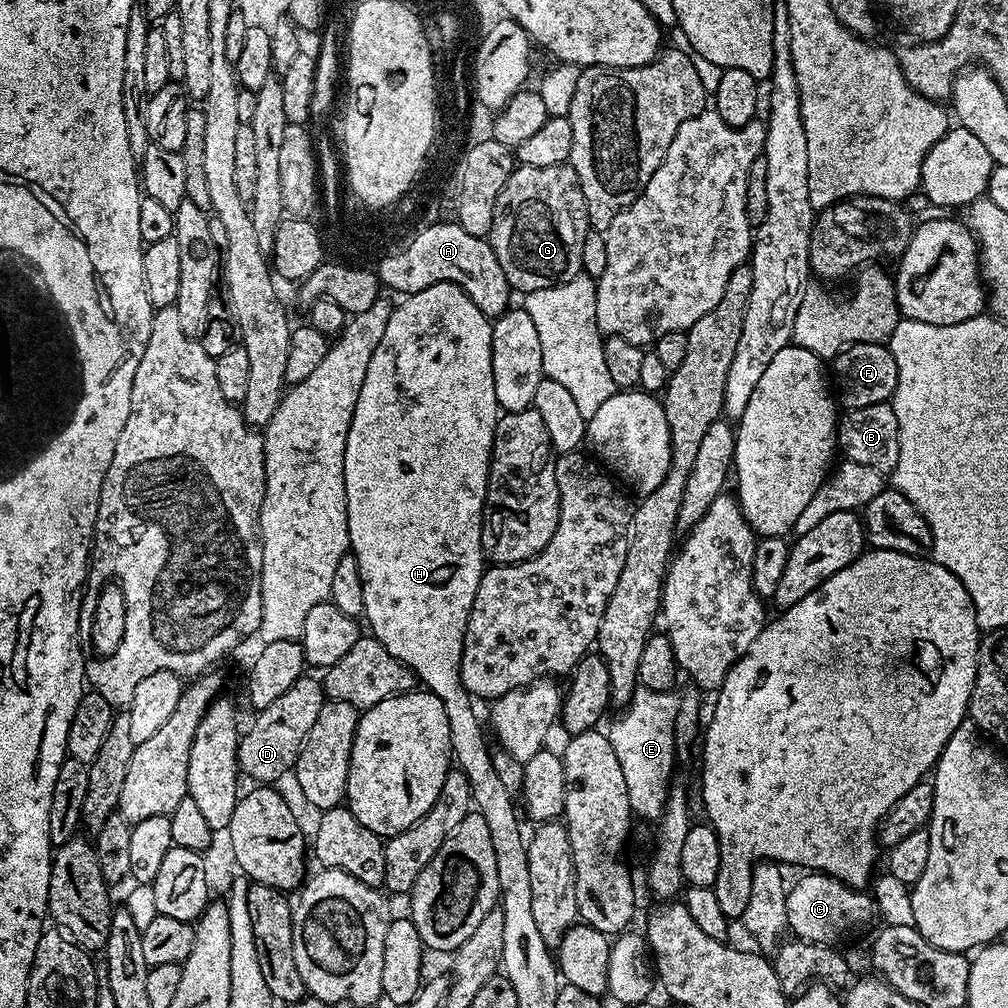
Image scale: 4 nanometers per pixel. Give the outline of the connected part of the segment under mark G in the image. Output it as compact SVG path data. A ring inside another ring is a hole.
M561 162L559 164L551 164L550 166L538 166L537 168L513 167L510 178L506 182L506 186L502 186L502 190L498 194L498 202L494 206L494 222L492 223L492 231L490 233L490 243L494 250L494 258L498 258L498 266L502 266L502 274L506 274L509 285L515 291L517 288L520 294L545 292L551 288L560 288L566 282L570 282L570 278L574 278L576 272L581 271L582 234L589 223L588 215L584 209L584 200L580 197L580 188L576 185L572 169L568 167L567 163Z

